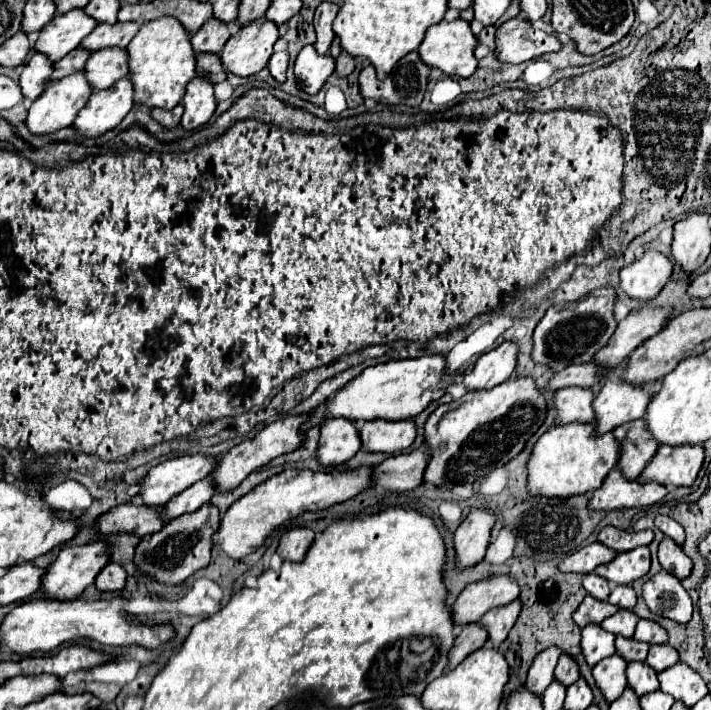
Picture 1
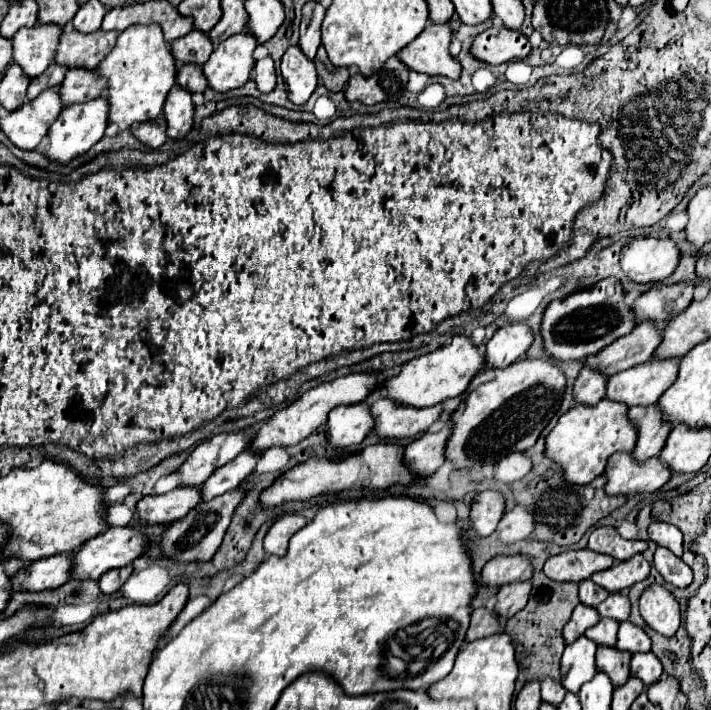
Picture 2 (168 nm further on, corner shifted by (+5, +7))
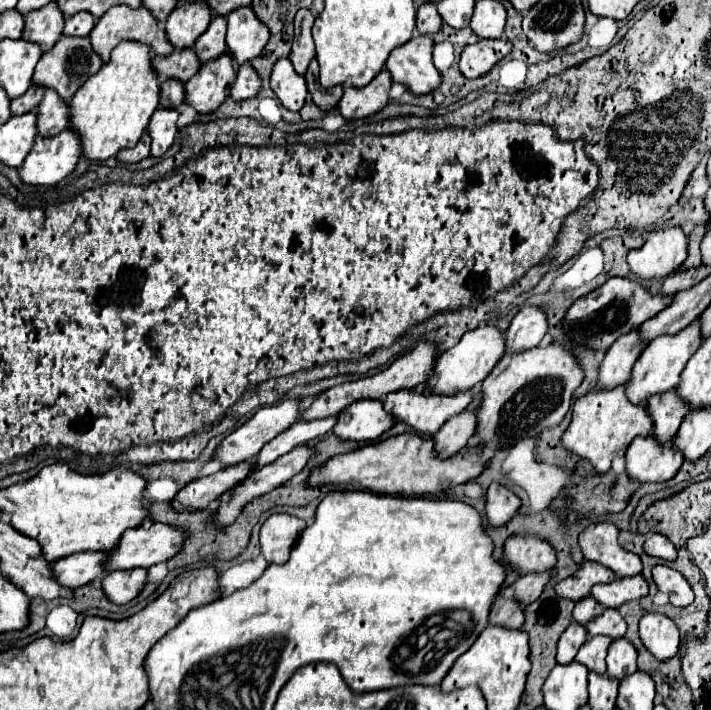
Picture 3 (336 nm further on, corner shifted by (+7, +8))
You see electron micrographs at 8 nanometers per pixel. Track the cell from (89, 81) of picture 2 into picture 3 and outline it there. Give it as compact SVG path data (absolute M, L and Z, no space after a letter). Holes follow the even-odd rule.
M46 91L36 109L36 129L40 137L58 135L68 127L68 105L58 99L56 91Z

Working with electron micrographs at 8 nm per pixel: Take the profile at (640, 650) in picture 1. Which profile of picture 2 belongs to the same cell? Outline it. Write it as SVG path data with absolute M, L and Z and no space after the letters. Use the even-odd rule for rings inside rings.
M598 648L596 652L596 668L604 670L614 686L620 686L628 680L630 676L630 660L632 656L628 652L618 652L618 648Z

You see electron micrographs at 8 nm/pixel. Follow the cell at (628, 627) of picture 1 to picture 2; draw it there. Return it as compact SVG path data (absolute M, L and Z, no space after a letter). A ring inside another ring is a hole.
M600 620L598 624L594 624L586 630L586 636L590 640L594 640L596 644L604 644L604 646L616 644L616 634L618 634L618 622L616 620Z

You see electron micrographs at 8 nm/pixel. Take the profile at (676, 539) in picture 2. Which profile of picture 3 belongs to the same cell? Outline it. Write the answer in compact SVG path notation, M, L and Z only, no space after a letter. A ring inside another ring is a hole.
M654 533L650 539L646 539L644 553L650 555L650 557L664 559L664 561L674 561L676 559L676 547L664 535L658 535L658 533Z

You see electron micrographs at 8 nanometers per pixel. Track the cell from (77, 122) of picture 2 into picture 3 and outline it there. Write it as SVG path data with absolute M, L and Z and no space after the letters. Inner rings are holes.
M68 129L50 139L36 137L34 147L30 149L30 153L26 155L26 159L20 167L20 179L22 179L22 183L26 183L30 187L54 187L66 175L70 175L74 171L78 159L80 159L80 141L76 139L74 131Z

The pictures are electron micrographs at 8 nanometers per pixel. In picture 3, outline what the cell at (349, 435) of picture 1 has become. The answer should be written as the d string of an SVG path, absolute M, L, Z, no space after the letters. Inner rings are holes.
M360 399L360 401L352 403L350 407L346 407L338 415L338 423L334 427L334 435L338 435L340 439L346 439L346 441L374 441L382 433L386 433L394 425L394 421L396 421L394 415L388 415L384 411L384 403L382 401L376 401L376 399Z

